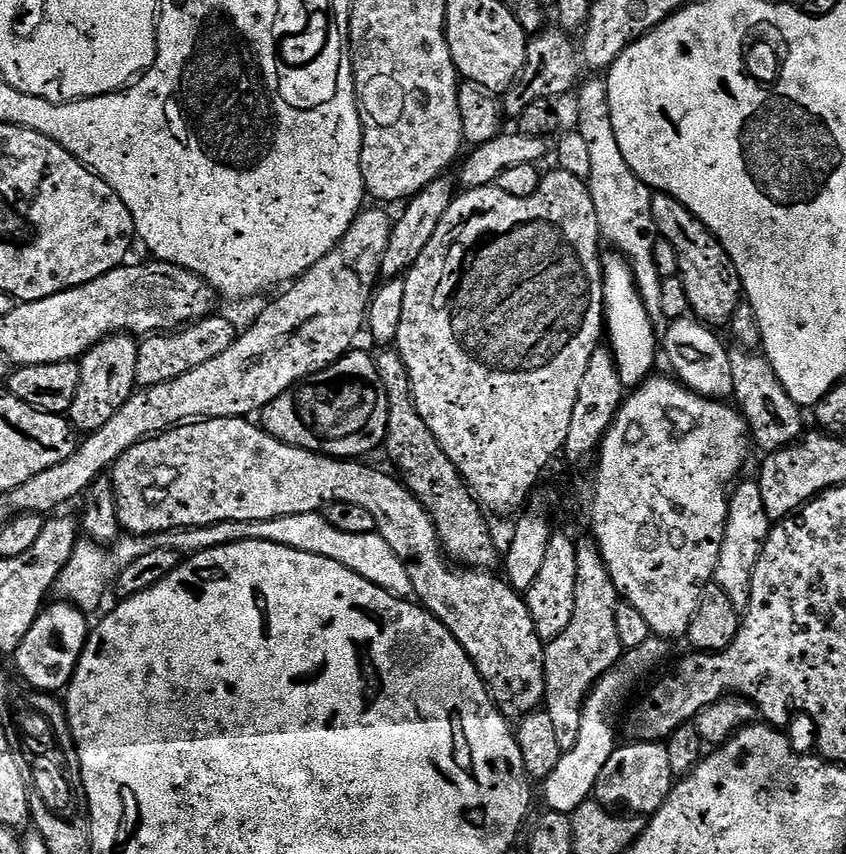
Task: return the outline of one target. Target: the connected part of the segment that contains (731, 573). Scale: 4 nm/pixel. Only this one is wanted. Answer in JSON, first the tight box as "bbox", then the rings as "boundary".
{"bbox":[714,483,770,610],"boundary":[[[737,483],[730,492],[728,521],[714,580],[730,598],[730,602],[734,602],[736,608],[744,610],[750,602],[752,575],[756,570],[756,563],[762,554],[764,543],[768,541],[770,521],[766,514],[766,506],[762,506],[762,490],[759,483],[739,484]]]}

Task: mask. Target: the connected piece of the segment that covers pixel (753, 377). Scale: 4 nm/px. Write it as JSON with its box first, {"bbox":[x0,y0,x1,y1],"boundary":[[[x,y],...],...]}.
{"bbox":[730,346,806,454],"boundary":[[[736,346],[730,351],[730,366],[734,369],[735,407],[748,424],[751,443],[755,447],[757,444],[764,454],[797,443],[806,432],[804,416],[800,413],[803,412],[801,405],[796,404],[790,394],[786,394],[786,386],[782,386],[778,374],[774,374],[774,366],[768,357]]]}

